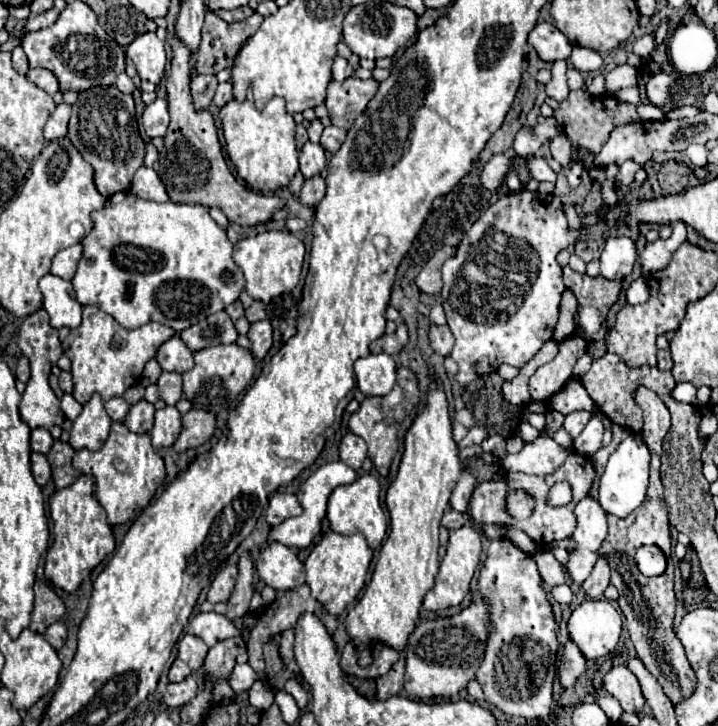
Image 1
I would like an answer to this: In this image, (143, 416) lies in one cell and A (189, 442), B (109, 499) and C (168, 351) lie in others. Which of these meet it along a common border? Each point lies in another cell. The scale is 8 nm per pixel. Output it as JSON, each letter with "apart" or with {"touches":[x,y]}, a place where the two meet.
{"A":"apart","B":{"touches":[132,430]},"C":"apart"}

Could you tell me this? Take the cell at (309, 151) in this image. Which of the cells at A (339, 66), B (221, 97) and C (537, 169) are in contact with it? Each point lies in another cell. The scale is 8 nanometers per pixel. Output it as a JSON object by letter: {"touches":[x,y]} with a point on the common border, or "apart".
{"A":"apart","B":"apart","C":"apart"}

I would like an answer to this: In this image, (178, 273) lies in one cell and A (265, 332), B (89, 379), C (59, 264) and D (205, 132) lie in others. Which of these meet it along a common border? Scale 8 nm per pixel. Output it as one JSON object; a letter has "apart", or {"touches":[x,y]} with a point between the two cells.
{"A":"apart","B":{"touches":[130,328]},"C":{"touches":[79,260]},"D":{"touches":[188,203]}}

